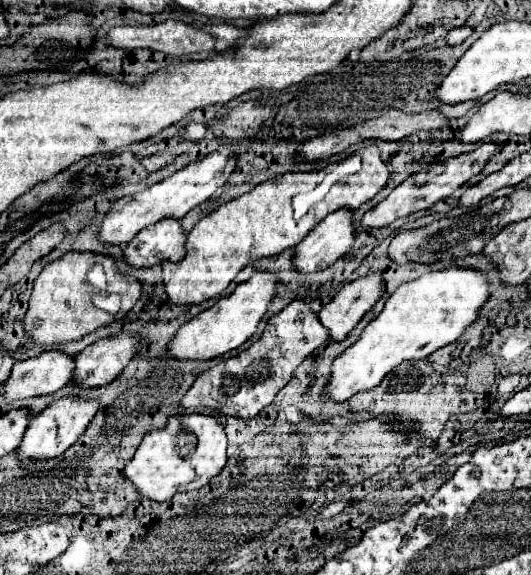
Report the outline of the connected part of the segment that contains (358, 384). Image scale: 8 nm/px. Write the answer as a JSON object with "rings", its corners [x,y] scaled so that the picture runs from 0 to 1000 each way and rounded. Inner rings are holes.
{"rings":[[[861,464],[812,471],[748,499],[725,523],[721,541],[684,572],[672,597],[627,628],[612,690],[631,701],[650,701],[669,683],[710,673],[729,649],[755,635],[755,628],[800,624],[815,610],[861,593],[898,555],[906,530],[917,523],[917,503],[921,492],[913,489],[913,475]]]}

